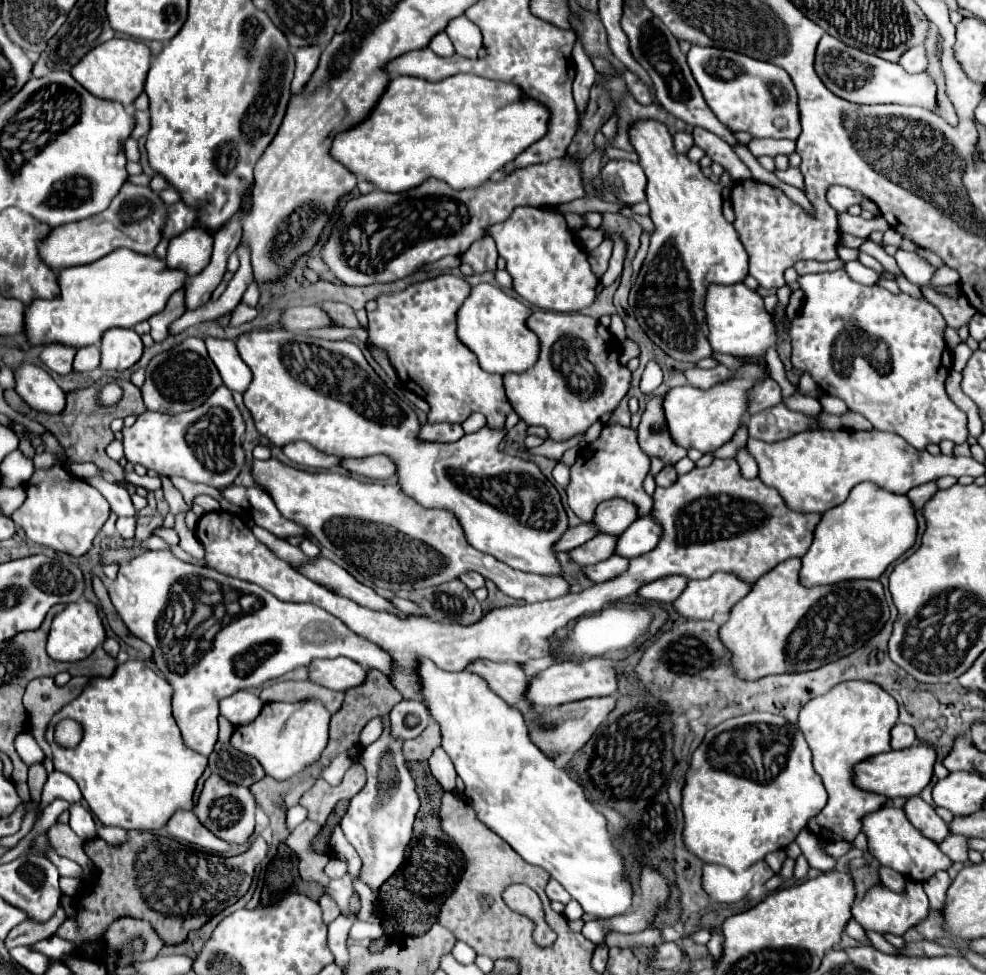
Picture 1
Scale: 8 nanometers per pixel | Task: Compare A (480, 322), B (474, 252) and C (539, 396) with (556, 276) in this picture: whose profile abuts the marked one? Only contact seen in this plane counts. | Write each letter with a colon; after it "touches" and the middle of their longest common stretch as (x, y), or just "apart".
A: touches (524, 301)
B: touches (494, 243)
C: touches (560, 311)

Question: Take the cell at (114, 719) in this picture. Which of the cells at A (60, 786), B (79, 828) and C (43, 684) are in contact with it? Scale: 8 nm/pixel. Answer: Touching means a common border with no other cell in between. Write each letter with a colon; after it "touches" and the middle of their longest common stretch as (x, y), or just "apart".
A: touches (74, 781)
B: touches (90, 811)
C: touches (58, 711)

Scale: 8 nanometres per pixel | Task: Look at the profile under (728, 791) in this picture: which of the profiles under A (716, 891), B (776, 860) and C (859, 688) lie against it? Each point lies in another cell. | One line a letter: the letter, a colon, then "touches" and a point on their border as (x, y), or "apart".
A: touches (730, 868)
B: touches (772, 852)
C: touches (814, 771)

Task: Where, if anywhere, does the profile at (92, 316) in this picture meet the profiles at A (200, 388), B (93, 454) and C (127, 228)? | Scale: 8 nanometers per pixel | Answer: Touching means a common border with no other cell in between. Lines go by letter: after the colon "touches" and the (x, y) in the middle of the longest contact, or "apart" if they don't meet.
A: apart
B: apart
C: touches (106, 255)

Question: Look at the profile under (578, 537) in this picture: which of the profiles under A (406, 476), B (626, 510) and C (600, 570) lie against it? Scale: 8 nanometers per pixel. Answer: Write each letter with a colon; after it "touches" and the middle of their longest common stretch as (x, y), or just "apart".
A: touches (559, 539)
B: touches (596, 525)
C: apart

